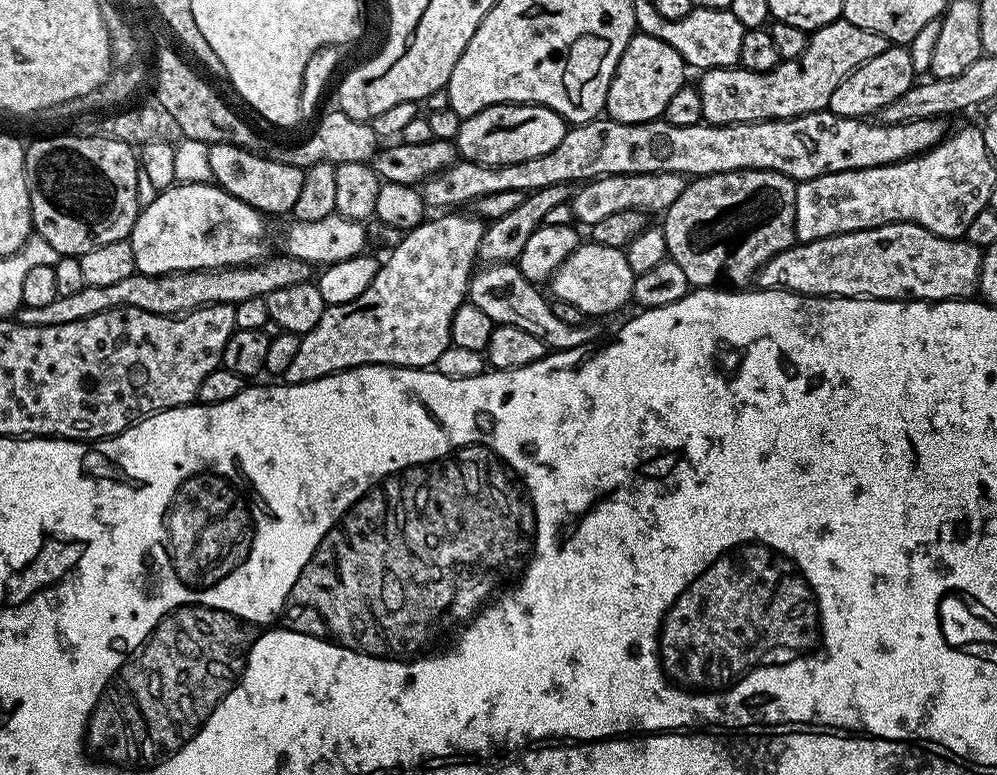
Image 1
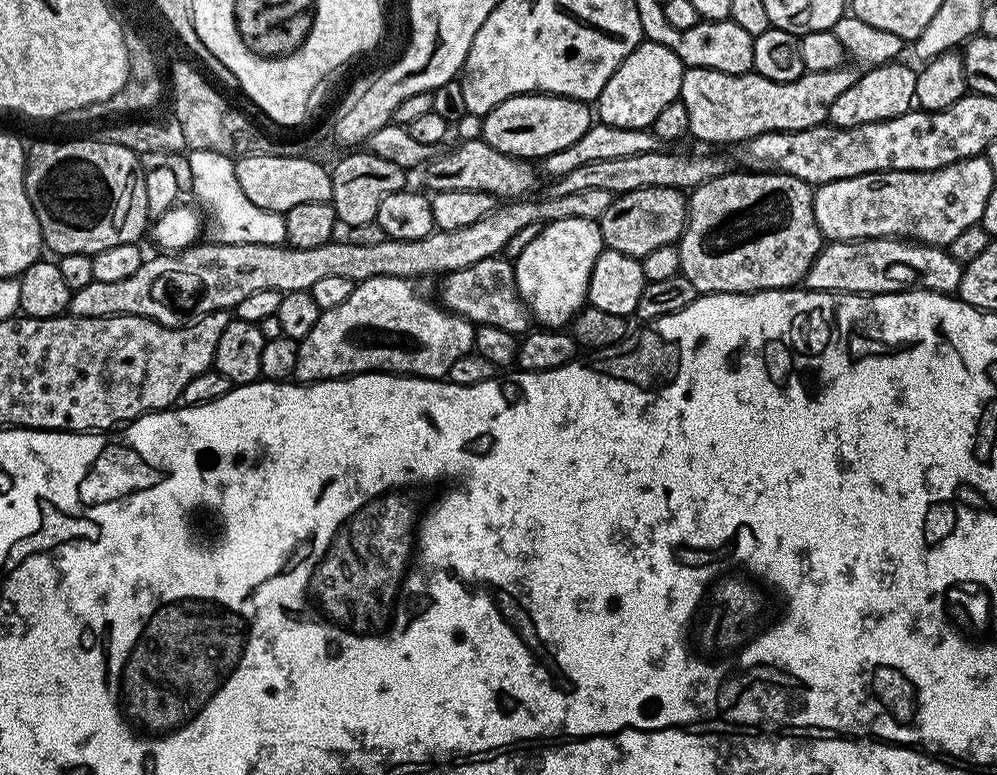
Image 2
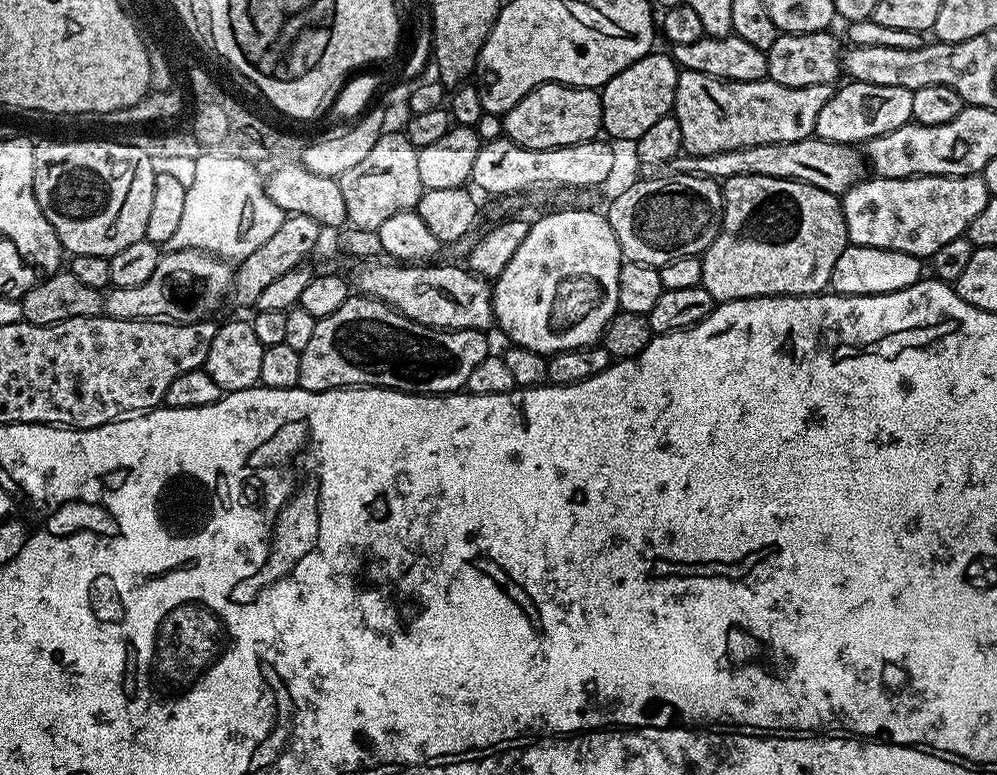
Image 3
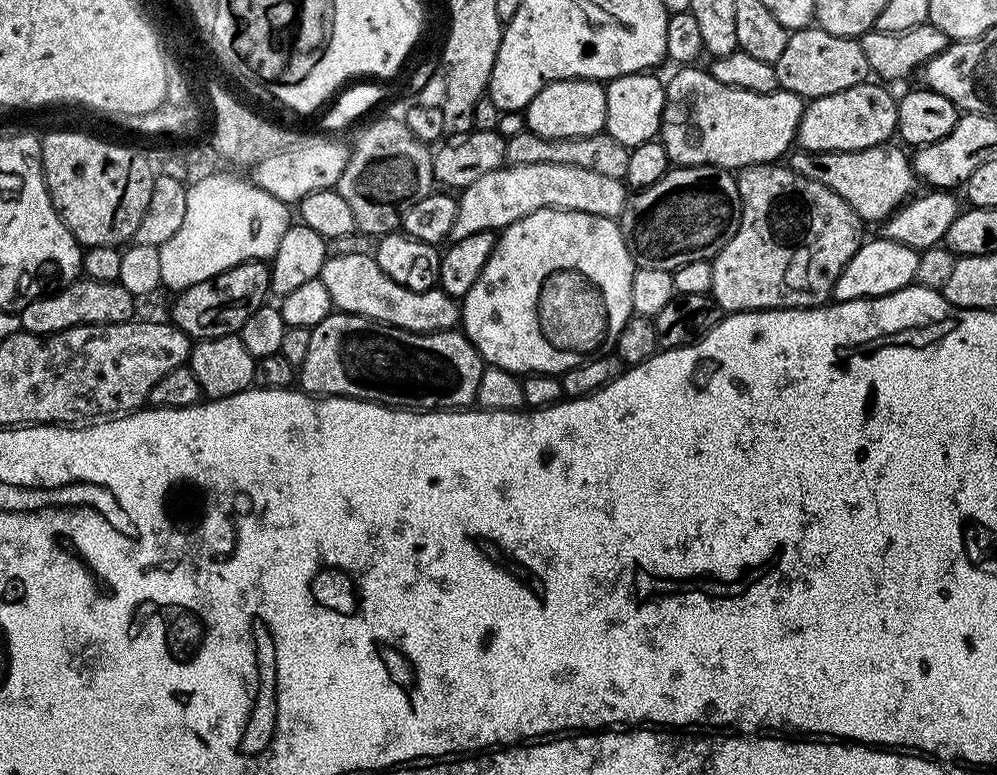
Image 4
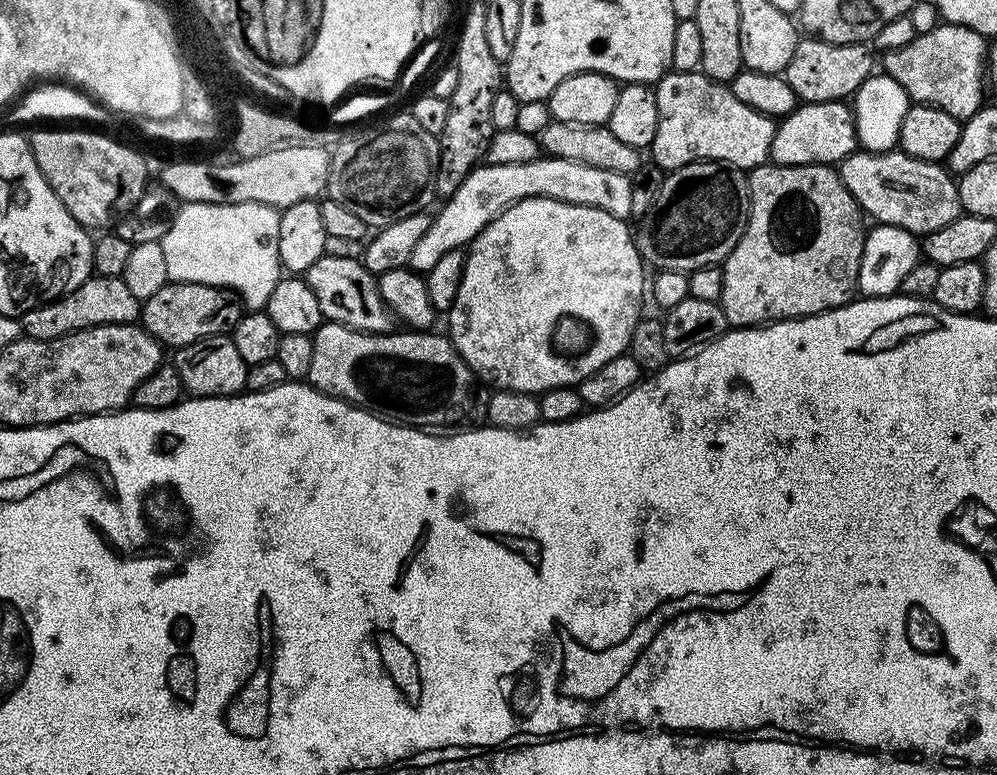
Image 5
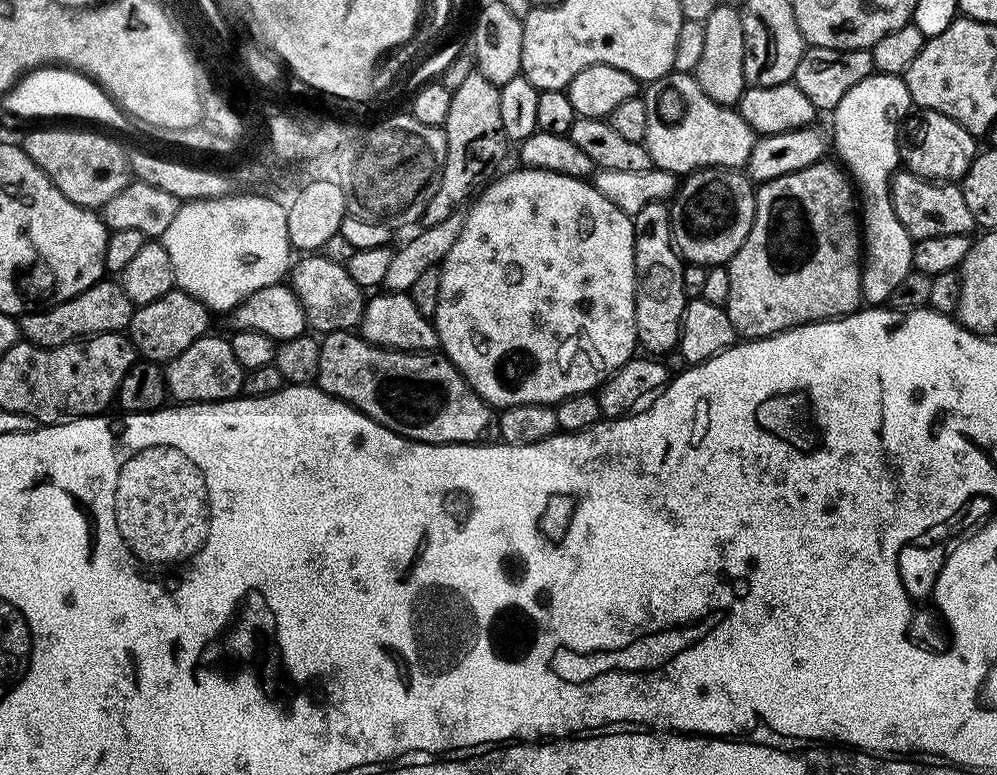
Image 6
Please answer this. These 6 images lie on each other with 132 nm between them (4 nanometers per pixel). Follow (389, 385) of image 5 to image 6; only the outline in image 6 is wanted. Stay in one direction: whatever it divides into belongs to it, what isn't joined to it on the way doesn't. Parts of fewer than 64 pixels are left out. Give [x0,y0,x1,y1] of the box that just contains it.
[315,331,494,444]

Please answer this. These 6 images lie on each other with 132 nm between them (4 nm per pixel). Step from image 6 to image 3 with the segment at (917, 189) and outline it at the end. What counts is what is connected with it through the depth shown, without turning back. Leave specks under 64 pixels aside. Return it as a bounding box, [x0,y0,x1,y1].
[666,134,866,197]

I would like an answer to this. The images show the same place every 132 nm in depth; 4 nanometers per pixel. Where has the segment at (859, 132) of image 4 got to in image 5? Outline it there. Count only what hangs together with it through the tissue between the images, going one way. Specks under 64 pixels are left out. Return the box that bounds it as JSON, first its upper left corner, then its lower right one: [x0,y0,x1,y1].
[770,101,857,166]

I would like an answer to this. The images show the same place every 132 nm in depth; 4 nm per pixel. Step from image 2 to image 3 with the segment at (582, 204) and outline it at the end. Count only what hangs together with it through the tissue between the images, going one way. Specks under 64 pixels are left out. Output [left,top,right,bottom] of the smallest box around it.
[102,248,234,324]

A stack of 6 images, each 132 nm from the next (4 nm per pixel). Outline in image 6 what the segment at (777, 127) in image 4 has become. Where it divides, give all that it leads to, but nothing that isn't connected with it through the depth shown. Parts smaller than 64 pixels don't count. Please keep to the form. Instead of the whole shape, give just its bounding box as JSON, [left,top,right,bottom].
[642,70,757,174]

